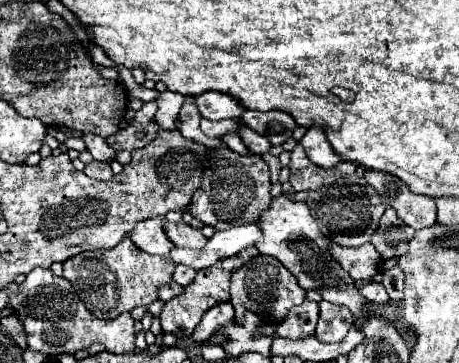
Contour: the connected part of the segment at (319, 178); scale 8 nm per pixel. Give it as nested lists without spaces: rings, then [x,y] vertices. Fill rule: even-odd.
[[[298,143],[290,157],[290,183],[294,191],[306,191],[306,189],[320,189],[328,183],[332,183],[338,177],[352,175],[356,171],[356,165],[350,161],[342,161],[332,169],[322,169],[308,161],[302,145]]]

